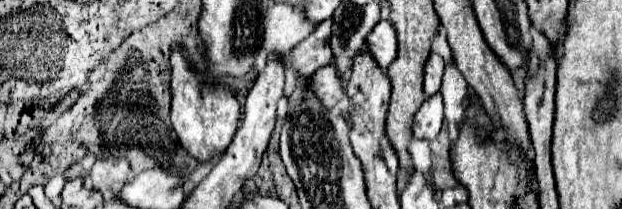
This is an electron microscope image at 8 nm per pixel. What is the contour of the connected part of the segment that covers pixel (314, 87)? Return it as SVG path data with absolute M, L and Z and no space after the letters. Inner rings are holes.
M330 66L318 68L310 76L310 80L306 80L306 84L310 84L310 90L322 102L324 108L332 108L344 96L344 90L346 90L344 82L338 80L338 74Z

